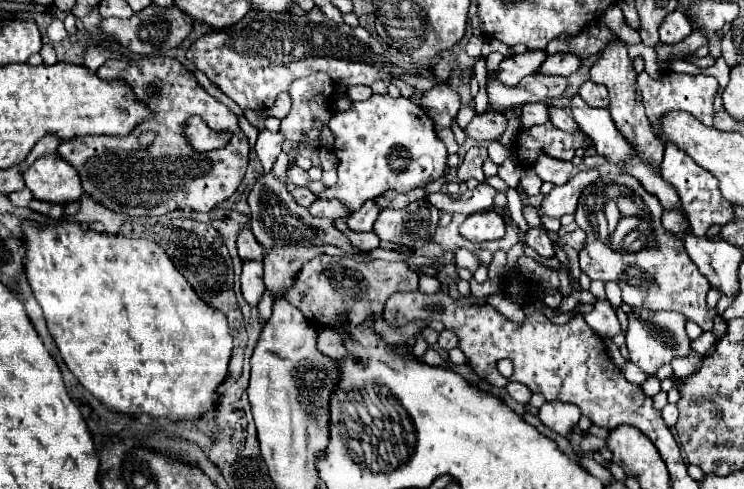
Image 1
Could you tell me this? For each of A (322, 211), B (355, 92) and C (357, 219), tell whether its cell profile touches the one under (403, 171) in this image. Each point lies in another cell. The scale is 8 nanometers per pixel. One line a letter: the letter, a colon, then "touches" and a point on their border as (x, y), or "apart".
A: touches (339, 200)
B: touches (362, 99)
C: touches (363, 203)

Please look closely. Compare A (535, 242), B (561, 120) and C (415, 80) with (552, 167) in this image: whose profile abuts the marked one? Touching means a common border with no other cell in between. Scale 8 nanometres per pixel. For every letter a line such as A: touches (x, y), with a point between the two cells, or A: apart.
A: apart
B: apart
C: apart

